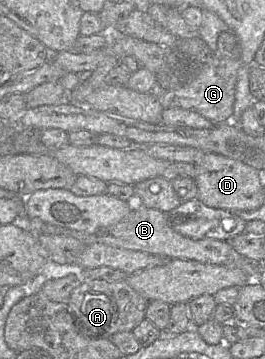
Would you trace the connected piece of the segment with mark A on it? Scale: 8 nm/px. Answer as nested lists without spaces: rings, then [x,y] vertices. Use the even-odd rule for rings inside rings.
[[[124,279],[83,281],[73,290],[66,304],[82,335],[89,339],[110,339],[118,332],[134,330],[145,319],[148,303],[149,301],[130,287]],[[91,293],[99,295],[94,297]]]

